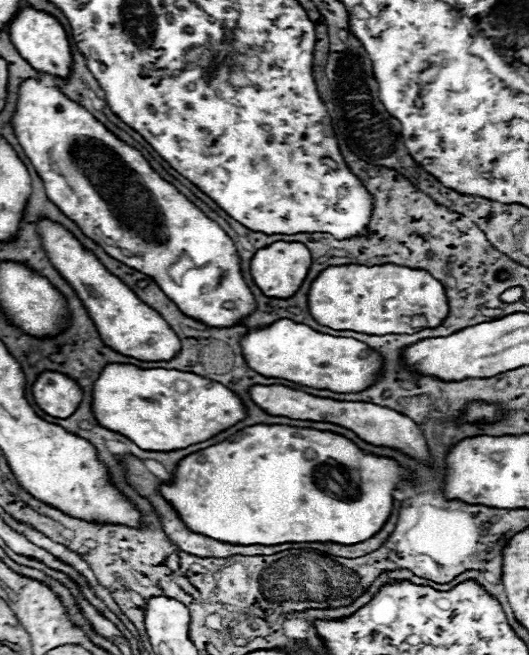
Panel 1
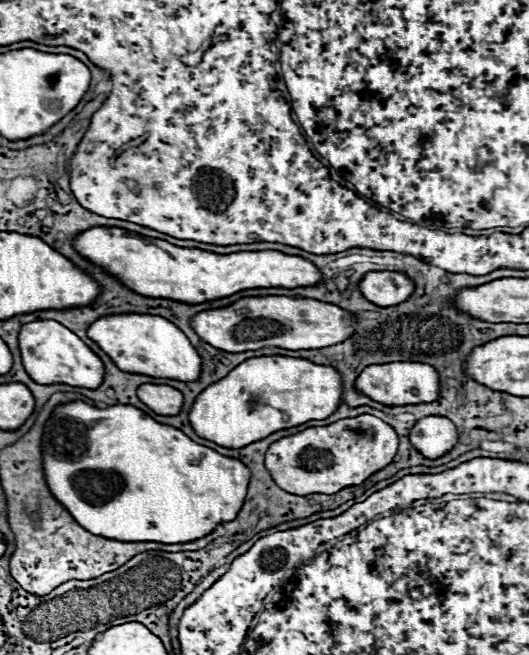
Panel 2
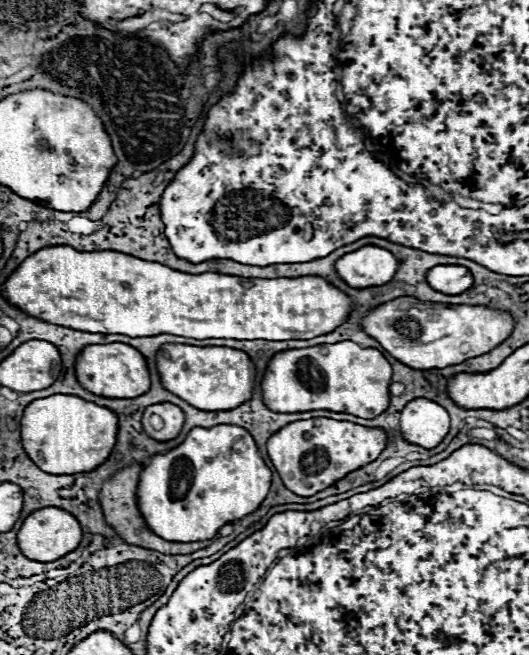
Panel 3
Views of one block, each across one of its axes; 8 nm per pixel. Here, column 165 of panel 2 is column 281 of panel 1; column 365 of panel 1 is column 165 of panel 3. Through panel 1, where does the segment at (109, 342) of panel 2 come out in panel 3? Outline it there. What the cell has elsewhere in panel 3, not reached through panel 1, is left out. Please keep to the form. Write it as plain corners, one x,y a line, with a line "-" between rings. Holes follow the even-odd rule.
164,344
156,354
156,368
162,386
200,410
228,410
244,404
252,394
254,364
246,352
226,346

